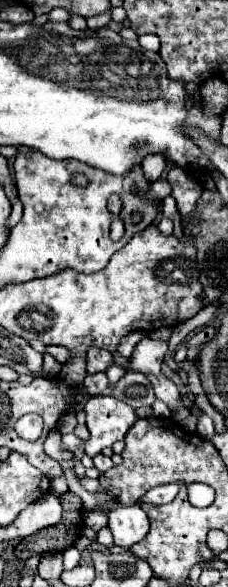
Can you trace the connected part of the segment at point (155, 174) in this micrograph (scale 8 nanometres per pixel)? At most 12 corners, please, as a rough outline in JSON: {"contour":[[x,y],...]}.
{"contour":[[147,157],[143,173],[149,183],[157,181],[167,167],[163,157]]}

